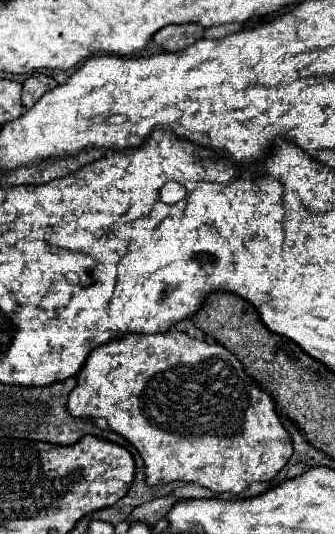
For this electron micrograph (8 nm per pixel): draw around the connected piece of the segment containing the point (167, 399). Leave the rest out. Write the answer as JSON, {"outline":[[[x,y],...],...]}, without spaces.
{"outline":[[[167,331],[167,333],[157,333],[157,335],[129,333],[127,337],[123,337],[119,341],[111,341],[107,345],[95,349],[87,357],[83,369],[77,375],[77,387],[69,395],[69,413],[73,417],[103,417],[103,419],[109,419],[109,429],[123,435],[141,453],[141,457],[145,461],[145,475],[147,475],[149,485],[171,483],[171,481],[191,481],[191,483],[199,483],[199,485],[211,489],[213,493],[235,493],[235,495],[239,495],[243,489],[247,489],[255,481],[271,481],[287,465],[289,457],[293,455],[293,441],[279,421],[279,415],[275,411],[275,403],[273,403],[271,395],[265,393],[257,385],[257,381],[247,375],[241,361],[231,351],[227,351],[223,345],[205,343],[205,341],[193,339],[193,337],[189,337],[187,333],[181,333],[181,331]]]}

